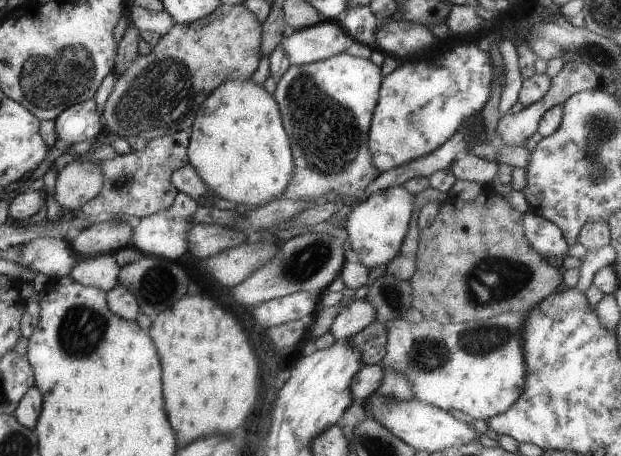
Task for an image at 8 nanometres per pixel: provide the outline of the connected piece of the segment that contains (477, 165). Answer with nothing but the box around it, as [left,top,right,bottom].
[449,153,499,186]

